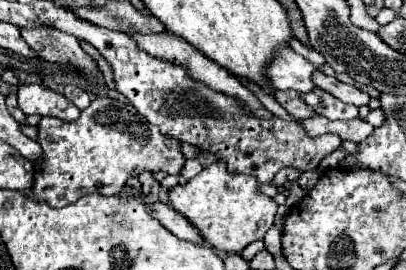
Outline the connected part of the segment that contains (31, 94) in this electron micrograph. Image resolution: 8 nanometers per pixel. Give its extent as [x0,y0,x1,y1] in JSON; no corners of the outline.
[18,84,80,122]

